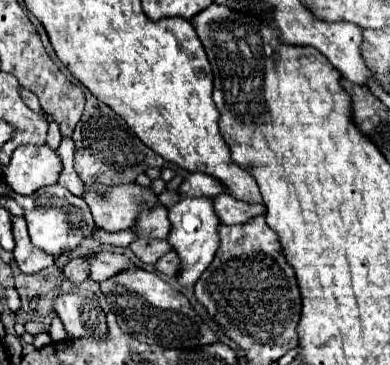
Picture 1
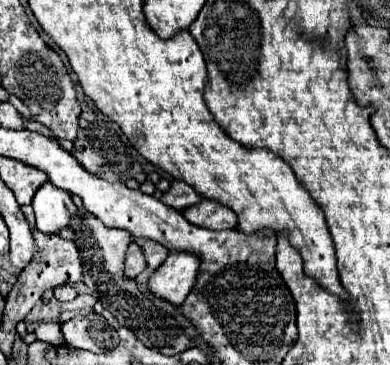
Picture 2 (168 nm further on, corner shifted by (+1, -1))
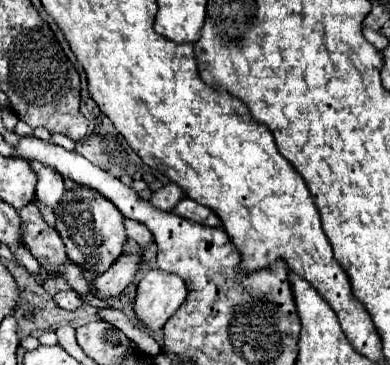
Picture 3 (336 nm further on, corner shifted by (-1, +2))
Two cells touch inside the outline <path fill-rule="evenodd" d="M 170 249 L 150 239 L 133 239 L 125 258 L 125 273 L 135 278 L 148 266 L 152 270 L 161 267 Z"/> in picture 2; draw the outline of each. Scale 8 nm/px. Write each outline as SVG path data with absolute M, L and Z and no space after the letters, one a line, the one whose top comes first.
M133 239L138 246L141 246L147 261L147 266L152 270L156 270L161 267L161 264L169 256L170 249L161 245L161 243L156 243L156 241L151 241L150 239Z
M135 240L129 244L125 258L125 273L127 276L135 278L147 267L145 253L141 246L135 243Z

